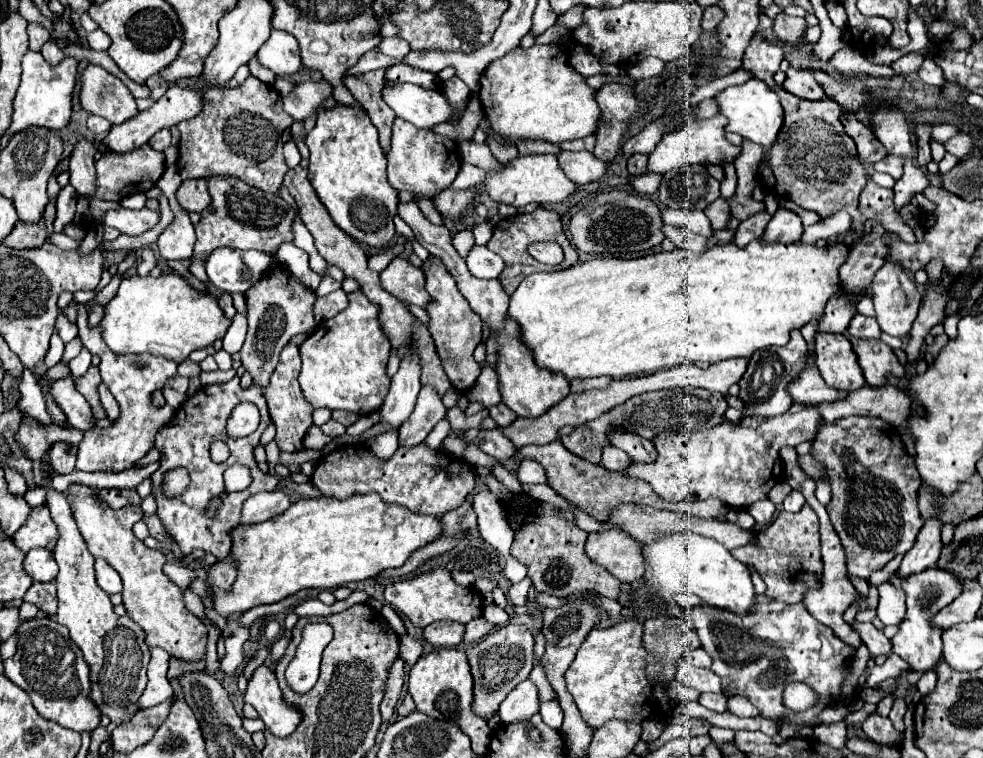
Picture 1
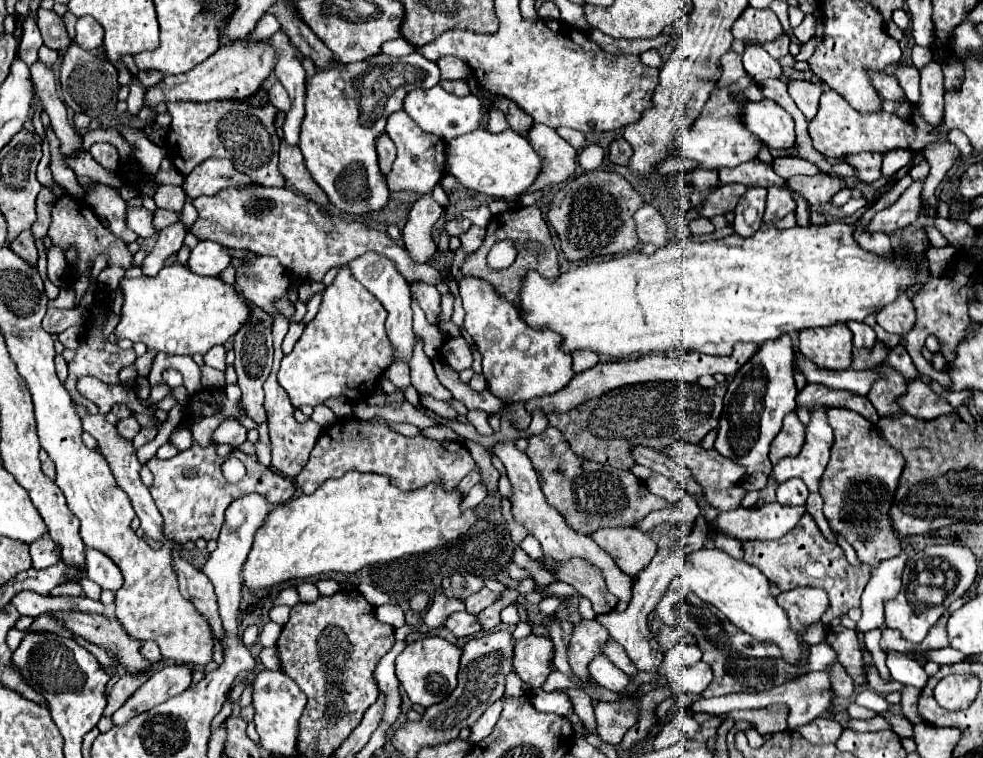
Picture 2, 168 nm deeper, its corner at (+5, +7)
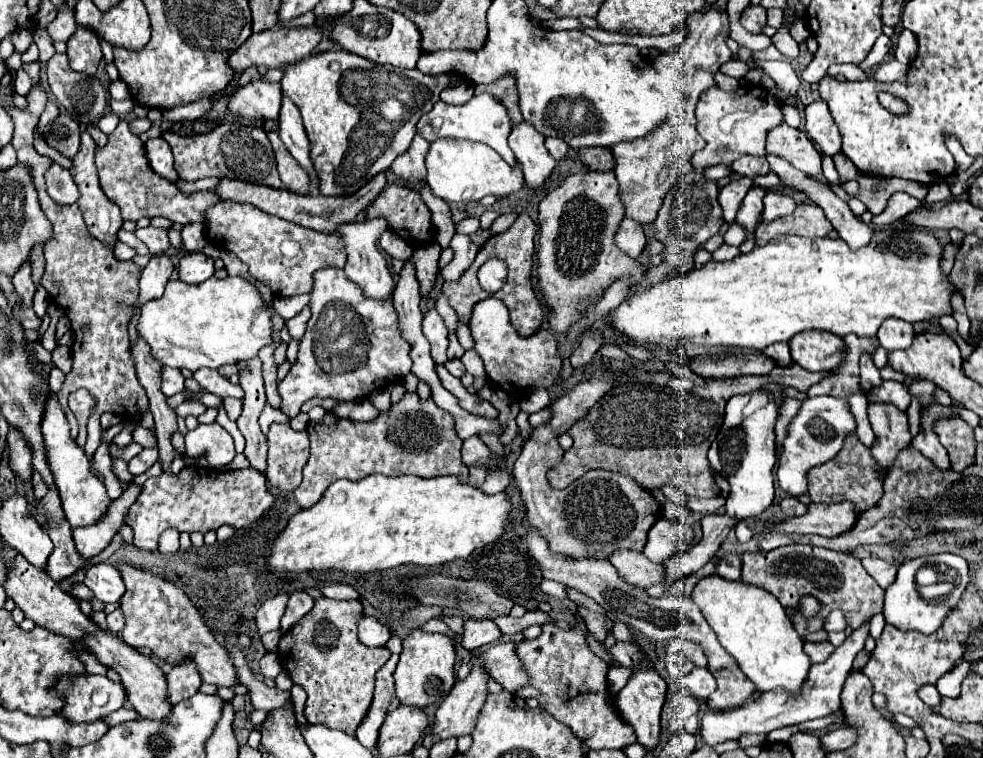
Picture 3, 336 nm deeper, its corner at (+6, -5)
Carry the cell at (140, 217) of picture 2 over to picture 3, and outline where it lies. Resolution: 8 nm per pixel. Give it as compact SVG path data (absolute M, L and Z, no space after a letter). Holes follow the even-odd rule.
M150 225L144 229L136 229L134 233L136 233L136 237L140 237L148 245L152 255L160 255L170 247L170 241L168 241L168 235L164 229L156 229Z

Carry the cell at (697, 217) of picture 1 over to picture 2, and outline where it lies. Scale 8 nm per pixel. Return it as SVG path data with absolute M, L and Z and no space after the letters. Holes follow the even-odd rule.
M695 219L689 223L689 231L691 235L707 235L707 233L713 233L715 227L711 225L709 219Z

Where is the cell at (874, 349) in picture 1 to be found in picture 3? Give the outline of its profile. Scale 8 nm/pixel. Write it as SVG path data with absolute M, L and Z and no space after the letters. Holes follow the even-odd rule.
M872 403L868 407L868 417L876 441L872 445L872 455L878 465L886 471L900 449L912 443L912 433L908 427L908 415L890 403Z

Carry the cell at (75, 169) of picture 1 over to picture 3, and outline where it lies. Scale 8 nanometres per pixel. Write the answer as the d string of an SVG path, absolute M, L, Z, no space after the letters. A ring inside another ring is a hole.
M120 229L118 231L118 241L122 241L122 243L126 243L126 245L130 245L138 255L148 255L148 249L146 249L146 245L132 233L132 231L126 231L126 229Z

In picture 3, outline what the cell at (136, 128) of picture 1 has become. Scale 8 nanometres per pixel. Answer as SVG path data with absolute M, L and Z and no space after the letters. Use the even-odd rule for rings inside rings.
M316 25L312 27L300 27L300 29L278 29L272 27L268 31L262 33L252 33L244 45L240 45L230 57L228 57L228 65L232 67L234 73L244 73L248 67L256 65L264 65L264 69L282 69L288 63L298 63L302 59L306 59L312 49L318 45L318 41L322 39L322 31L316 29Z

